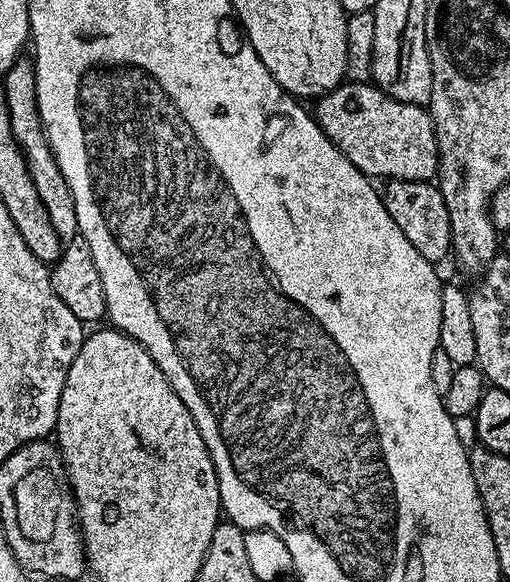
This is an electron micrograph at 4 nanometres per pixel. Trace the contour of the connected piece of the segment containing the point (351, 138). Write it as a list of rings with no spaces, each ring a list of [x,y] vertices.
[[[349,81],[316,98],[317,125],[337,150],[370,179],[428,181],[437,176],[437,136],[428,108],[403,103],[372,83]]]

